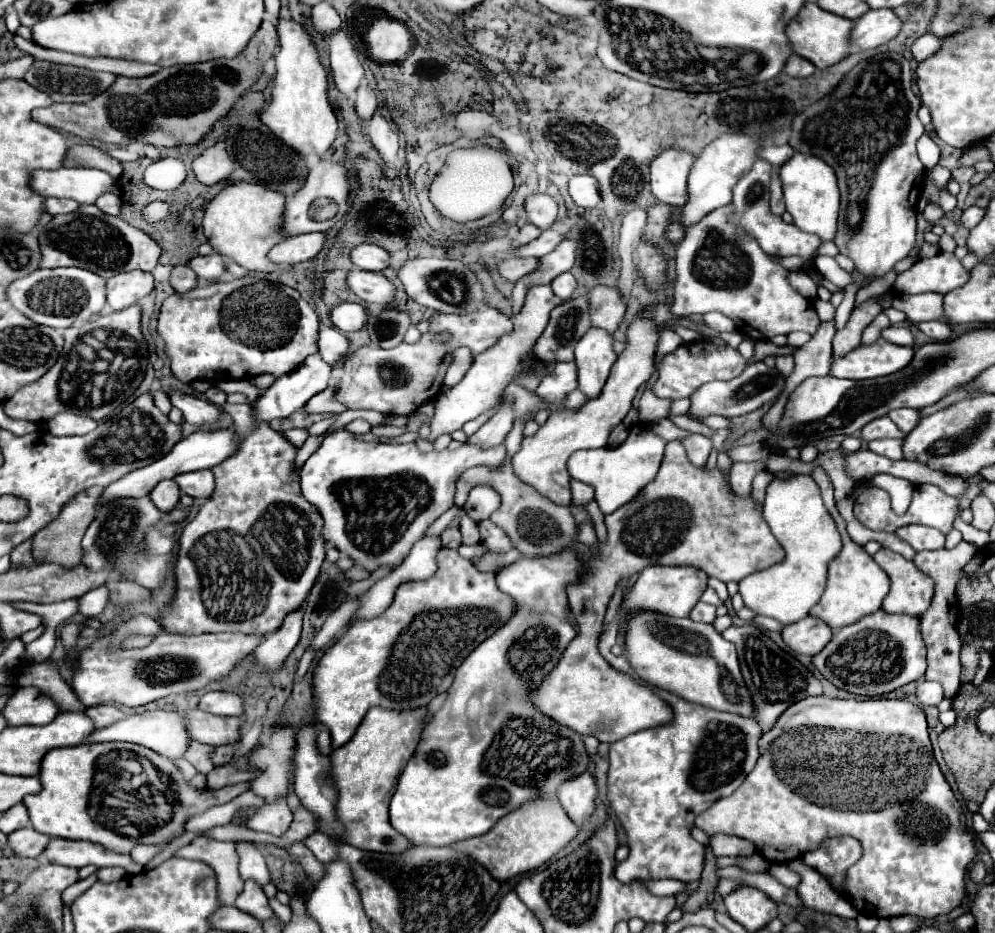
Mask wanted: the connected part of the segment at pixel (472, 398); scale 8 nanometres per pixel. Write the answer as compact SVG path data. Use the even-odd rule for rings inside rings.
M549 285L529 289L521 313L513 317L513 331L509 335L503 335L487 351L479 353L475 357L475 363L471 365L469 373L463 377L463 381L457 383L449 393L439 395L435 399L435 417L431 419L431 433L429 433L431 443L443 433L453 433L453 431L461 429L467 421L479 417L483 411L491 409L491 405L495 405L499 401L505 385L513 381L513 375L517 373L519 361L523 359L523 355L527 355L531 351L535 341L539 339L539 335L547 327L553 307L555 307L555 295L553 295Z

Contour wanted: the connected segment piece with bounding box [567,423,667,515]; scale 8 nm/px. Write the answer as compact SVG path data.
M637 423L629 427L627 439L617 445L617 447L601 447L601 449L589 449L589 451L579 451L569 457L569 473L573 479L589 483L594 486L595 499L599 503L601 513L609 515L635 499L639 489L643 489L647 483L651 483L659 471L665 443L659 435L647 429L645 423Z

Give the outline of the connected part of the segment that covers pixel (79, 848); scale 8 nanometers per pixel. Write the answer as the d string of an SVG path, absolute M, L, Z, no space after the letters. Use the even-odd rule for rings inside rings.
M51 839L43 851L43 857L47 863L53 865L67 865L81 869L85 865L99 867L123 867L127 873L137 875L139 865L131 861L131 855L111 853L109 849L103 849L99 843L91 841L67 841L67 839Z

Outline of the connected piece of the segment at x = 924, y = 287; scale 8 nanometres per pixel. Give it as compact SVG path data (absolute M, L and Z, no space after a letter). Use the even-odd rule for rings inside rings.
M941 251L931 259L915 261L915 265L909 271L897 275L893 291L909 295L927 291L947 293L955 287L961 287L967 281L967 277L969 273L963 269L961 261L955 259L953 253Z

